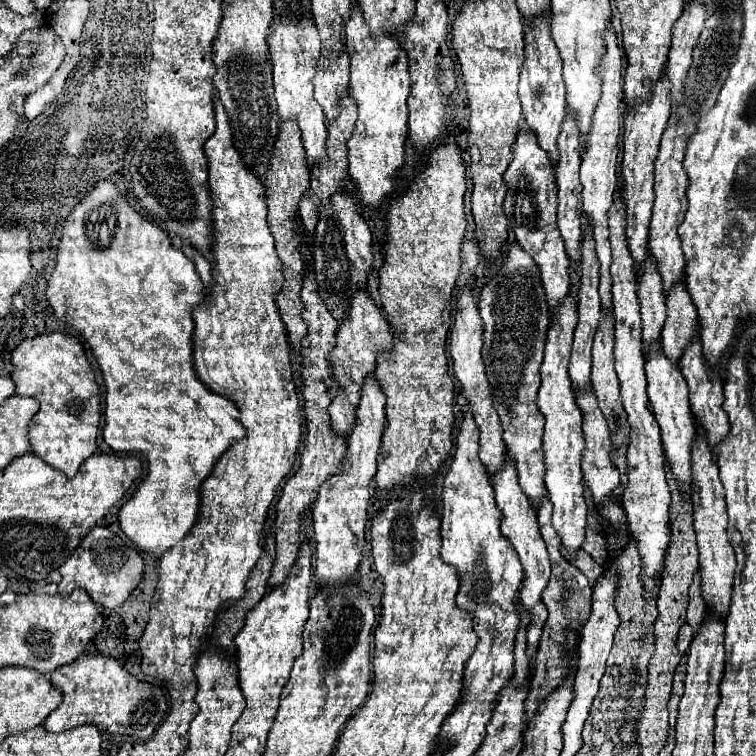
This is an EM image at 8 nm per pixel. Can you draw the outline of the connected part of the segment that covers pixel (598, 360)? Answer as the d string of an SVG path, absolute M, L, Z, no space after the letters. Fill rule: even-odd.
M602 310L602 318L600 318L598 330L594 334L594 346L592 346L592 390L598 398L602 414L608 418L610 432L614 434L612 436L614 444L626 444L628 438L624 438L624 436L628 436L630 428L626 424L626 412L624 412L622 400L620 400L620 388L618 388L618 378L614 372L612 348L614 348L614 314L610 310Z

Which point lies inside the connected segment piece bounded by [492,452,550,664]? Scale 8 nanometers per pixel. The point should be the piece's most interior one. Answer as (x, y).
(519, 525)

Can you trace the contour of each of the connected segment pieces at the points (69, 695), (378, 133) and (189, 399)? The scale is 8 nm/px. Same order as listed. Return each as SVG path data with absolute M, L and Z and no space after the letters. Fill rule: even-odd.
M84 652L72 664L54 670L50 680L62 690L60 706L44 722L44 728L50 732L64 732L82 724L94 724L102 726L108 734L122 734L134 738L134 742L146 742L166 716L168 706L160 686L136 680L118 664L118 660L100 652Z
M352 4L352 14L346 24L346 48L350 56L350 96L358 104L358 120L352 138L346 142L348 146L348 162L350 162L350 176L358 186L360 202L376 208L388 196L388 192L396 192L396 180L392 176L398 174L398 168L404 164L404 140L408 132L408 108L406 98L410 94L410 80L408 80L408 56L402 48L400 40L394 34L380 34L372 36L370 28L362 18L360 6Z
M100 180L96 182L86 196L74 206L74 210L70 210L68 218L62 224L62 238L58 244L58 252L56 252L56 266L54 272L48 280L48 288L46 288L46 298L56 314L56 318L68 322L74 330L78 330L90 344L92 354L96 358L96 362L100 364L102 370L102 378L106 384L106 424L104 424L104 442L114 450L114 452L140 452L146 456L148 460L148 476L146 480L140 484L140 488L136 490L136 494L120 508L118 520L120 520L120 528L124 530L124 534L136 542L144 552L152 554L152 556L162 556L172 544L176 544L180 538L184 538L188 534L188 530L194 526L196 516L198 516L198 502L200 502L200 484L202 480L212 472L212 468L216 466L218 458L230 448L232 442L244 438L244 426L240 424L240 412L234 406L234 402L230 402L228 398L210 392L196 376L194 372L194 364L192 364L192 308L194 304L202 302L202 290L204 284L196 272L194 262L172 244L170 236L158 228L154 224L152 218L148 218L144 212L136 210L128 200L126 194L120 192L120 188L112 182L112 180Z

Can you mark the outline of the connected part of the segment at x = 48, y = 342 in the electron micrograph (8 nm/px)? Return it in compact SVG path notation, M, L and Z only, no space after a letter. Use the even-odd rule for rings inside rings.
M62 332L38 334L30 340L22 340L12 350L12 366L14 370L10 376L16 384L16 394L32 396L40 402L40 410L30 420L32 452L40 456L44 462L48 462L52 468L58 468L60 472L72 478L82 466L82 462L94 454L96 434L100 424L100 392L98 392L94 370L84 356L82 344L74 336L68 336Z

